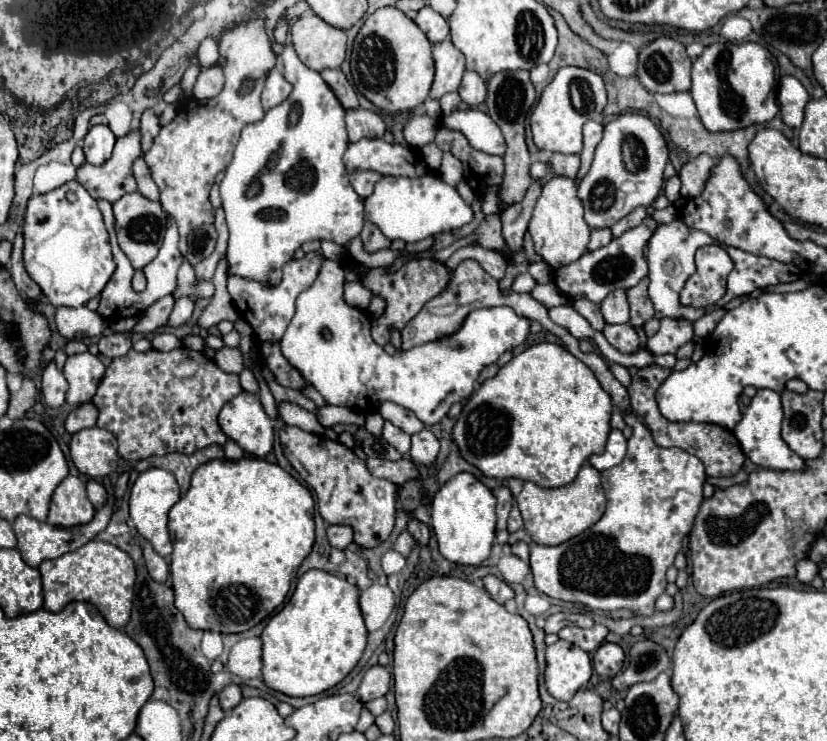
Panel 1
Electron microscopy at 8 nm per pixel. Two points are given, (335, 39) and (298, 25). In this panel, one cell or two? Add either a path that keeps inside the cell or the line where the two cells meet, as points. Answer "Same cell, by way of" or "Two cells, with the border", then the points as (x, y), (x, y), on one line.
Same cell, by way of (316, 36)

